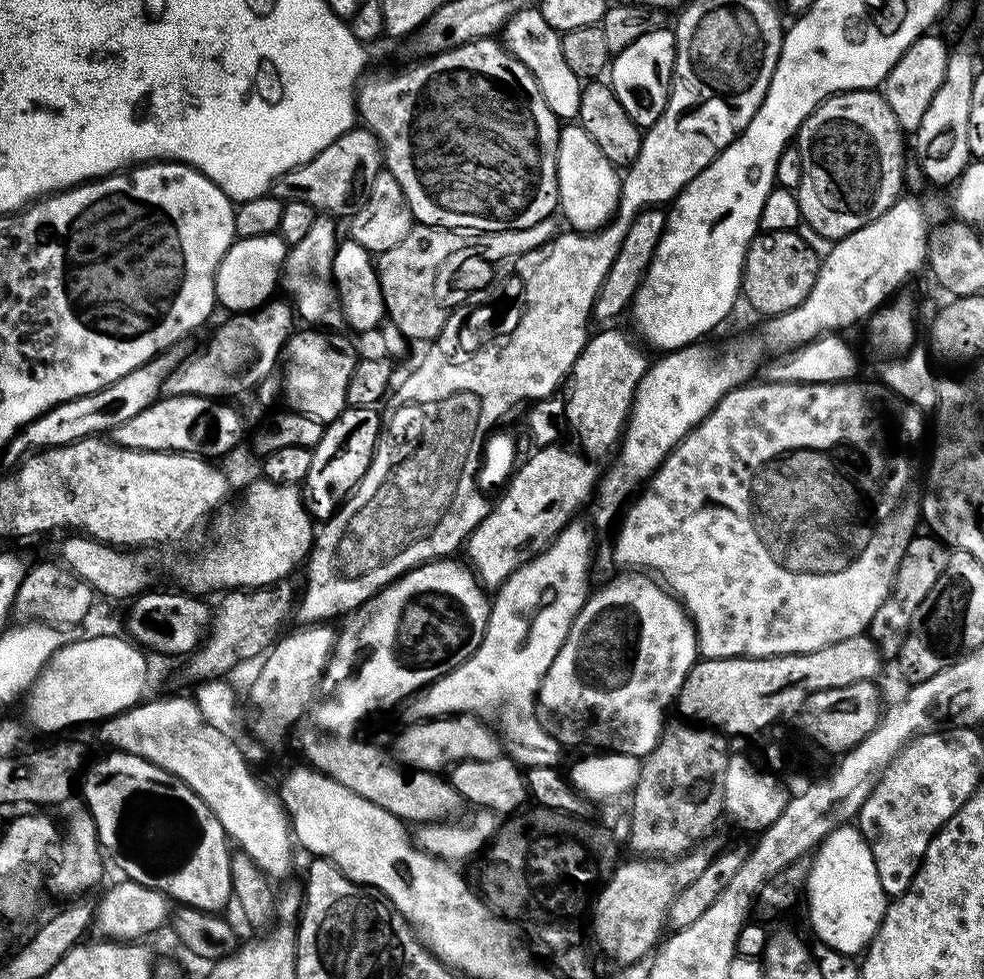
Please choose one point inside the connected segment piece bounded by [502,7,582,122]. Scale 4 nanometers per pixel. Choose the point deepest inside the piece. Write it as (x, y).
(527, 35)

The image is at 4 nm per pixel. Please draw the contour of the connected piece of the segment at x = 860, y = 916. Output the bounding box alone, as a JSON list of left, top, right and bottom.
[806,824,890,956]

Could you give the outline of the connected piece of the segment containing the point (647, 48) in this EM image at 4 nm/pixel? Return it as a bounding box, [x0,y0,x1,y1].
[610,27,676,130]

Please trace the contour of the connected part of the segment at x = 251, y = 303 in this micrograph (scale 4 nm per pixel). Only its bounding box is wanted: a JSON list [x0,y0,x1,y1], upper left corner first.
[216,235,286,313]

